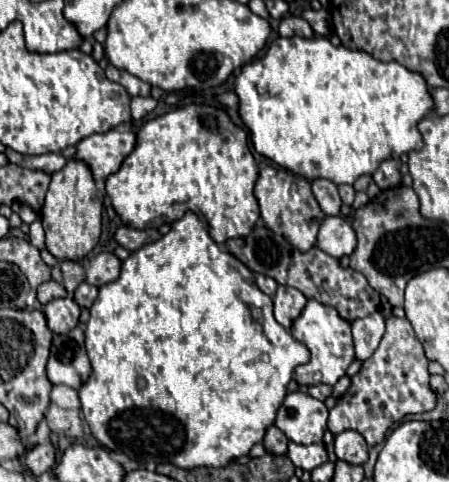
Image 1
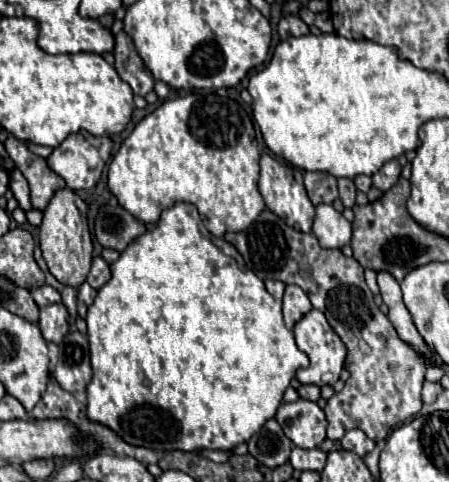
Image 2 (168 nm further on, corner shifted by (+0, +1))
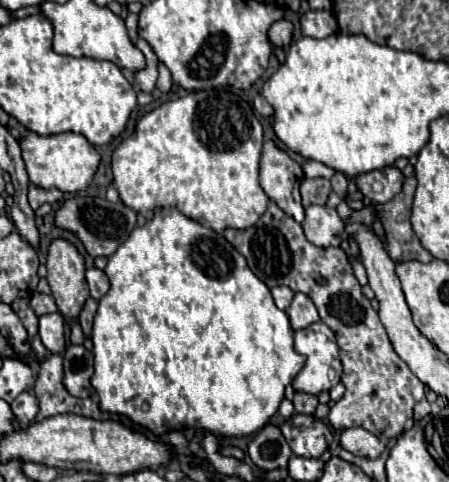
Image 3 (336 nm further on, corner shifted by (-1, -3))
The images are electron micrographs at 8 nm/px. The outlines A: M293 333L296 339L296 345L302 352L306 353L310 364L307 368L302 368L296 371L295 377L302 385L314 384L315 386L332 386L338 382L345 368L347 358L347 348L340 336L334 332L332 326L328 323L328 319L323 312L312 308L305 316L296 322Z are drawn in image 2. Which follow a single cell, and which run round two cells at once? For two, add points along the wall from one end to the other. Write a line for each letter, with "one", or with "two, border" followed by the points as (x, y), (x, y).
A: one

